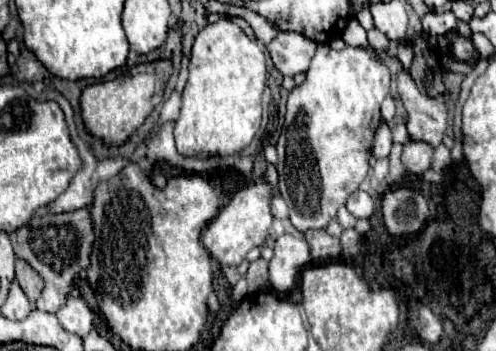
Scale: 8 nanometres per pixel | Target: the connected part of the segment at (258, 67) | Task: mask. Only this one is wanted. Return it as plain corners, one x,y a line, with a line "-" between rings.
221,19
201,29
193,43
193,53
189,61
189,79
183,91
181,115
175,123
177,151
185,157
199,157
199,159
211,155
229,157
241,153
251,143
261,125
261,97
265,89
265,75
267,69
265,69
263,47
257,41
251,41
237,23

